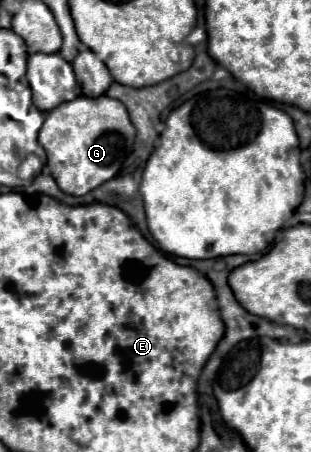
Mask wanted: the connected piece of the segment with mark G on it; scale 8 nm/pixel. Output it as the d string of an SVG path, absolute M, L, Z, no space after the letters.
M79 96L63 102L45 114L45 124L39 130L39 144L47 152L47 166L57 186L73 196L83 196L99 184L111 180L135 140L135 128L129 120L125 106L109 96L87 98Z

